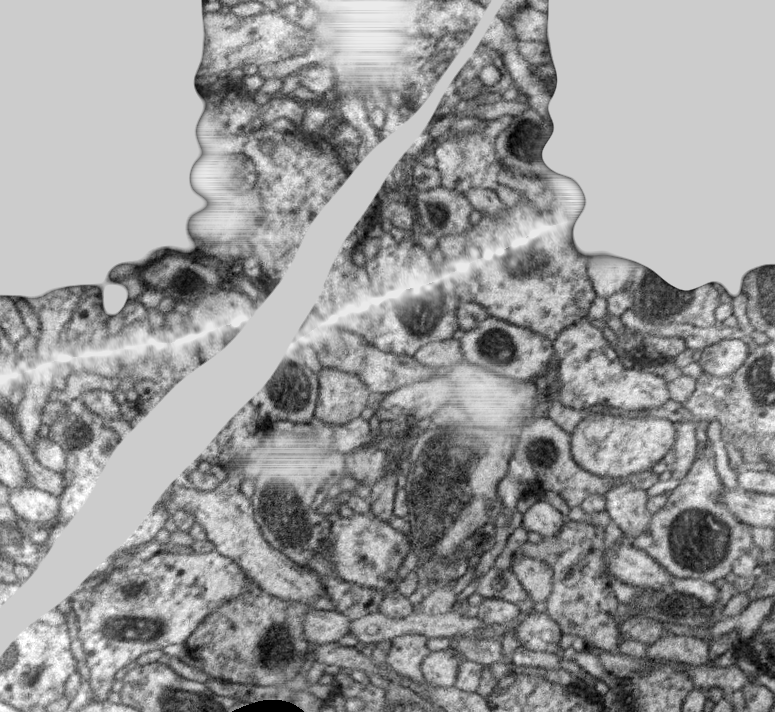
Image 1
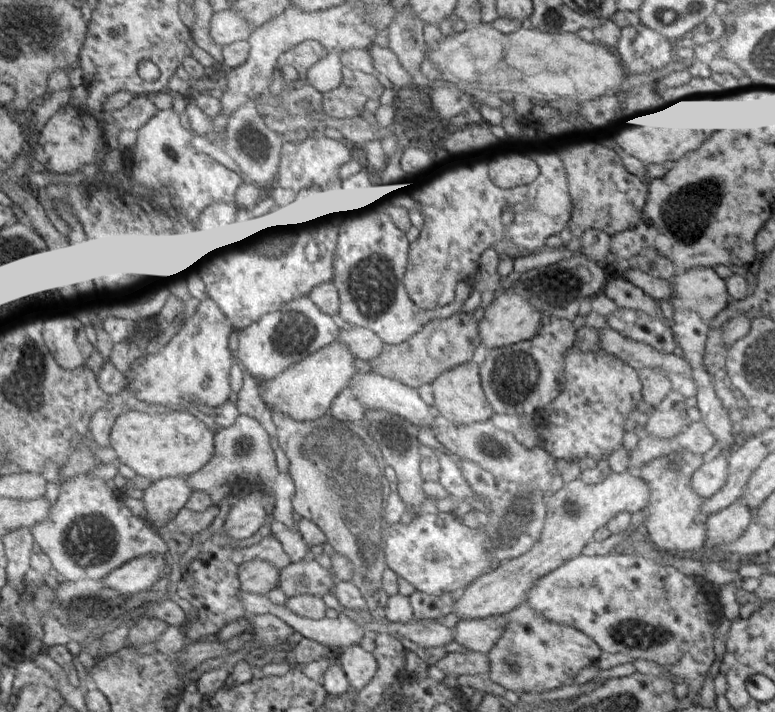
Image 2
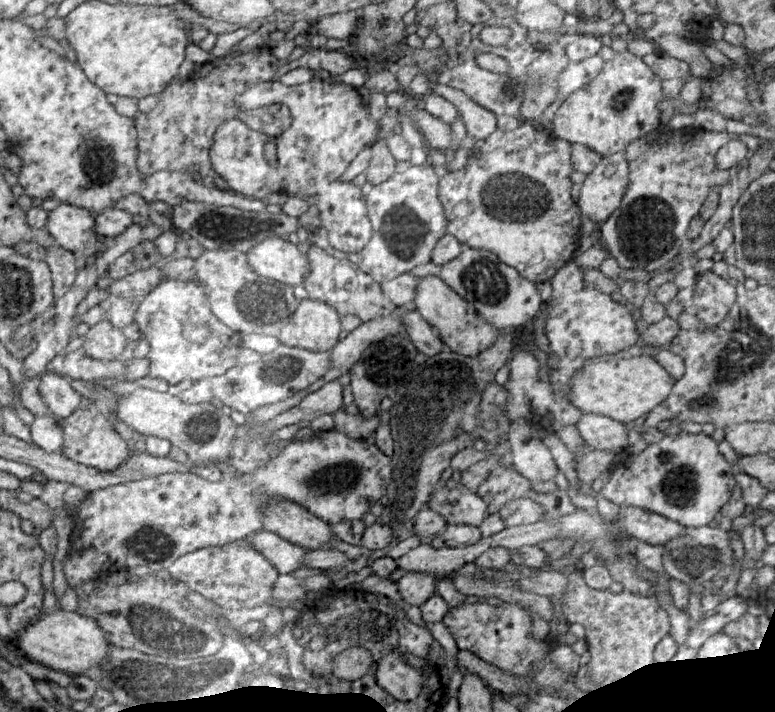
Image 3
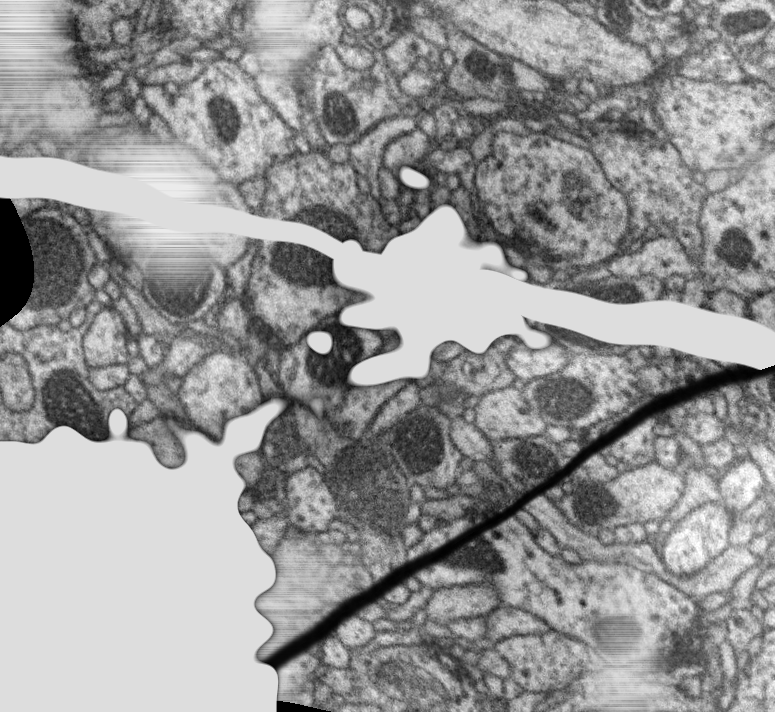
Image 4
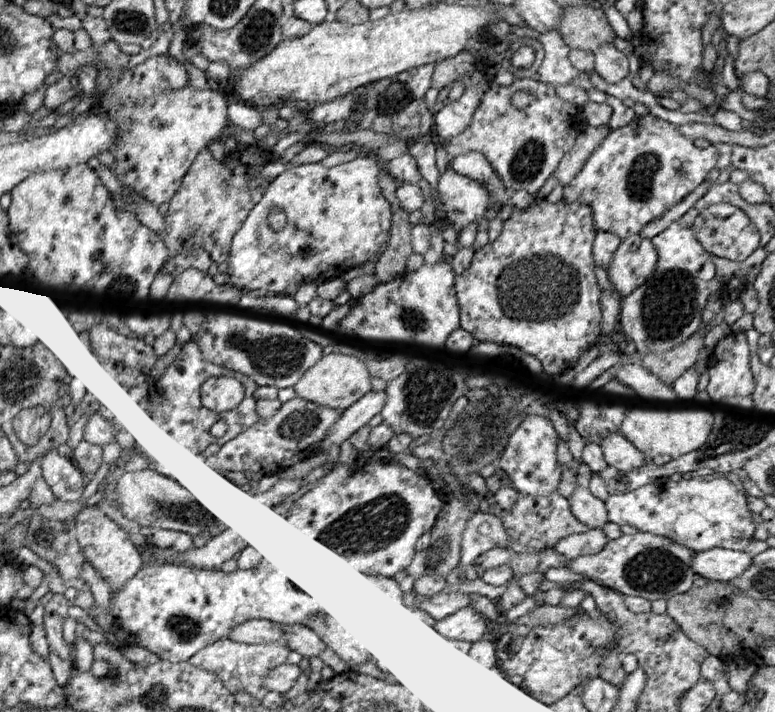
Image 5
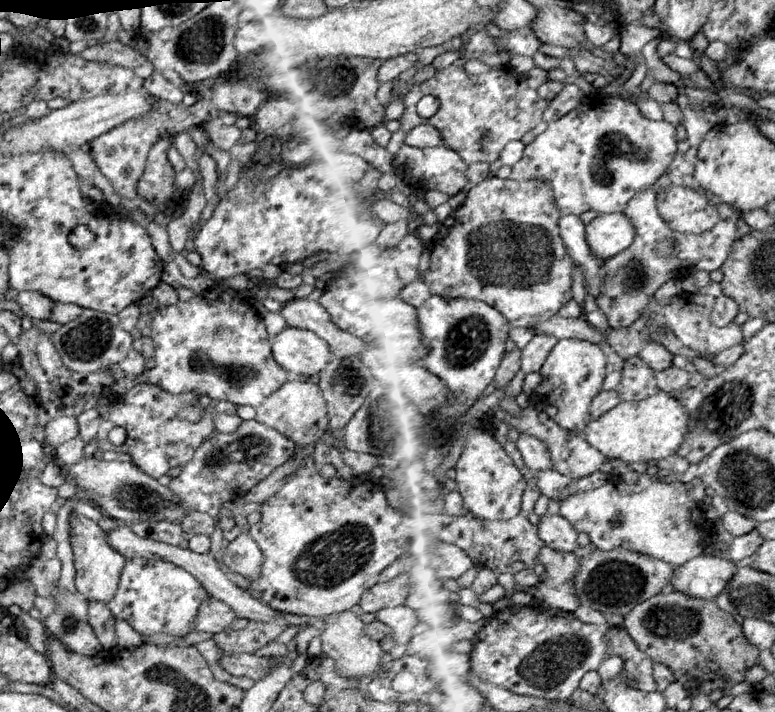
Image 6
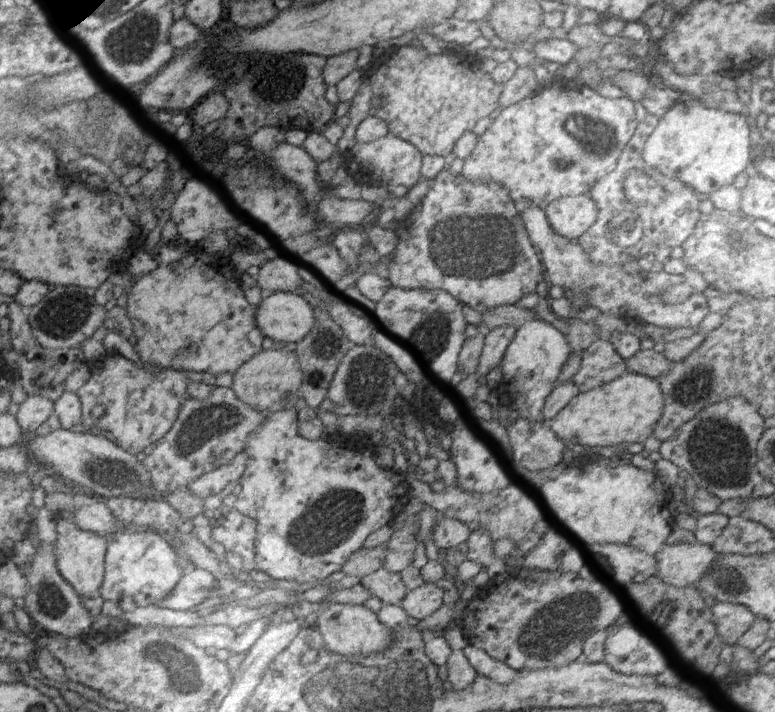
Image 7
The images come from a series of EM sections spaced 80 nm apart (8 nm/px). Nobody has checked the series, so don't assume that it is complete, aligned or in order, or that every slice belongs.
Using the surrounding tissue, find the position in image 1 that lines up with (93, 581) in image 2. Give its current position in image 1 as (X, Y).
(694, 582)

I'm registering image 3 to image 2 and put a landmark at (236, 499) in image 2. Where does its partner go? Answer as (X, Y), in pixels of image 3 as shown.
(538, 439)

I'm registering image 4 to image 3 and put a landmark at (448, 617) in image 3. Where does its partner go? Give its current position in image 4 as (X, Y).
(319, 654)

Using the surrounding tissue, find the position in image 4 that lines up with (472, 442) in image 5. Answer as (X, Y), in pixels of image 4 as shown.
(373, 494)

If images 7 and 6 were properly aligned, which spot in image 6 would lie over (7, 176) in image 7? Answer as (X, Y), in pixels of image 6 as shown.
(34, 199)

